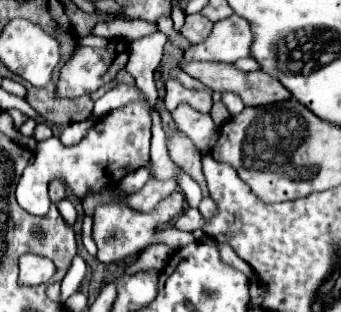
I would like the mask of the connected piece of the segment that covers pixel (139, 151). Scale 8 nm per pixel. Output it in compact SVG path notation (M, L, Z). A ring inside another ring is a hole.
M142 102L112 110L102 120L98 120L90 128L86 138L76 146L64 146L60 142L60 138L56 138L56 136L52 136L44 142L38 142L36 160L34 160L34 164L30 164L24 170L22 180L16 188L18 204L30 214L34 214L34 210L44 212L46 210L48 180L54 180L54 178L64 180L78 198L84 198L88 192L96 192L96 190L108 186L110 176L116 176L116 182L118 182L128 172L144 166L148 162L148 156L150 156L152 120L150 120L148 110L150 108Z

